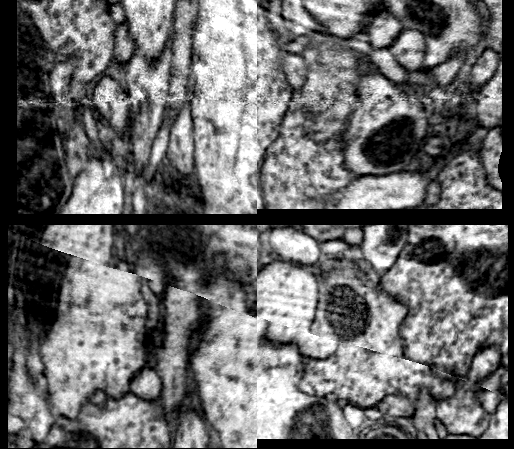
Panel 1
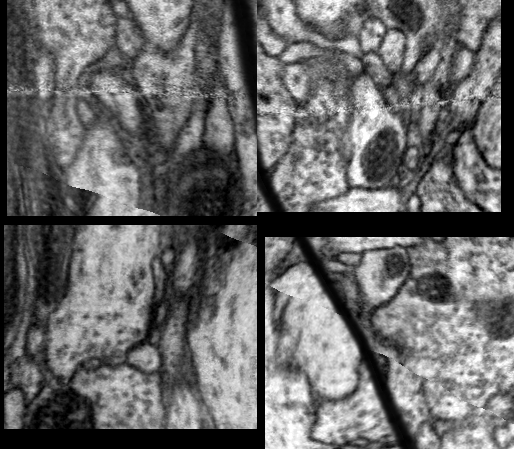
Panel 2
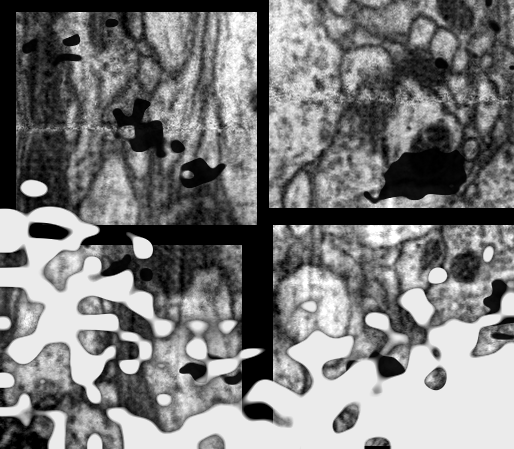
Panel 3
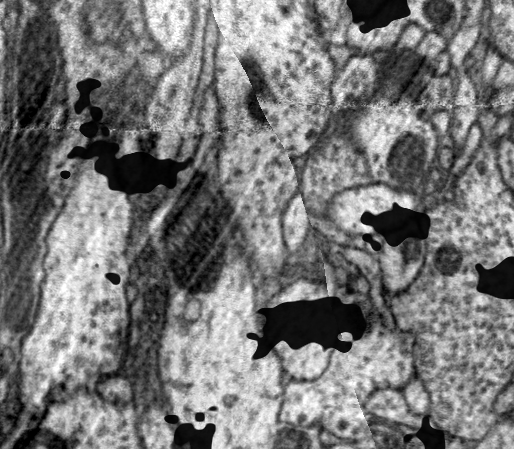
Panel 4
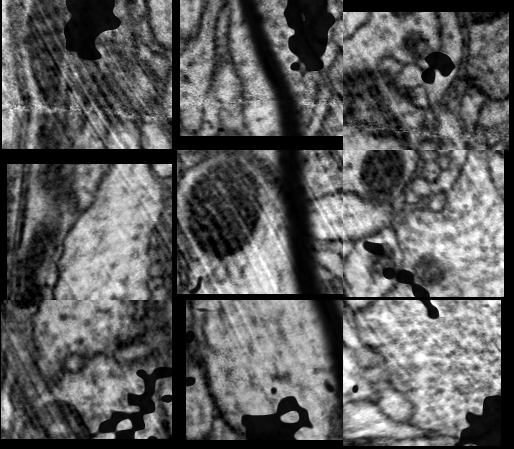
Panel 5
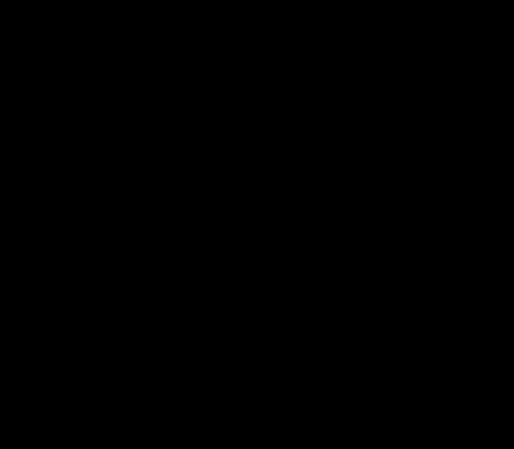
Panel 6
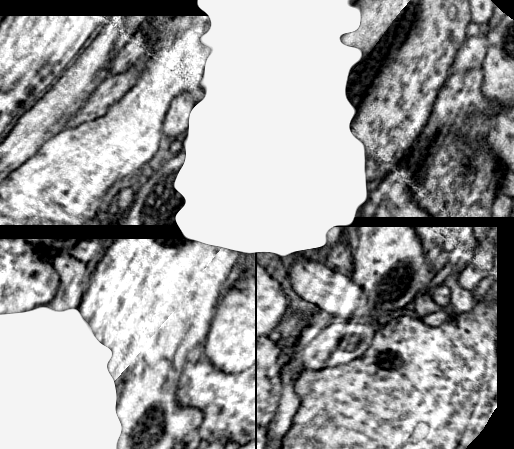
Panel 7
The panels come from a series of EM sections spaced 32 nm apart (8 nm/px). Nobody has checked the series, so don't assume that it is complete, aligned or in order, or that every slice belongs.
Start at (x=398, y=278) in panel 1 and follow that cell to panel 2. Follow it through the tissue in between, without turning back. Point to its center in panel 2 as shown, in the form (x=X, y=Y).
(x=485, y=321)

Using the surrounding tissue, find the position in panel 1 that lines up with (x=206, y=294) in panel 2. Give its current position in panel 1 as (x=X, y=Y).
(x=206, y=318)

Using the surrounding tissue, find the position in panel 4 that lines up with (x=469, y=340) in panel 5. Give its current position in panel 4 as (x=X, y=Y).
(x=481, y=332)

